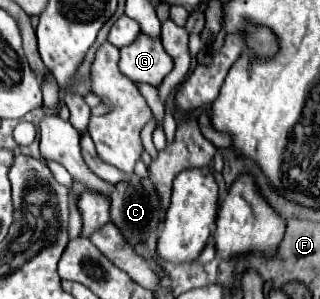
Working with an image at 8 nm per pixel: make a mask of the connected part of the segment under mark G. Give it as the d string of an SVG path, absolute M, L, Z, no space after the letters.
M140 32L130 46L120 48L118 68L132 82L160 86L172 70L172 58L162 48L160 38Z

